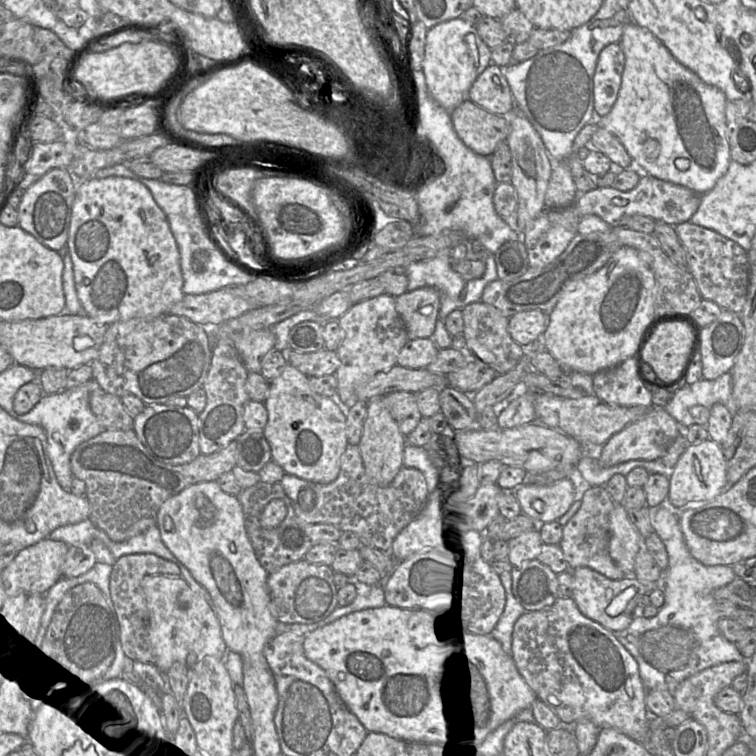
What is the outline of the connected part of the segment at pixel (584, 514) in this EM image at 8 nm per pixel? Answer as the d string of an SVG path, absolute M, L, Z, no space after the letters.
M591 487L582 497L582 504L576 514L563 526L559 546L568 563L569 570L588 567L611 580L621 580L625 573L614 563L609 553L610 514L616 503L603 487Z

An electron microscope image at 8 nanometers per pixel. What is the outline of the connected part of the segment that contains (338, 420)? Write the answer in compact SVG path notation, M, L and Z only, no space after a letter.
M291 364L270 381L268 397L263 402L268 421L263 434L268 441L272 461L286 474L314 483L328 484L336 480L341 456L348 443L346 411L336 398L321 396L310 387L309 377Z

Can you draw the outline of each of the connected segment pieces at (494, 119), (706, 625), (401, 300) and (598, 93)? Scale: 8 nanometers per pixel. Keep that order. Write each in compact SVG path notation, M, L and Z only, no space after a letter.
M470 99L465 100L457 108L450 111L450 117L454 130L462 142L473 152L485 157L490 157L497 145L506 141L510 133L510 123L507 116L492 114Z
M658 508L653 514L652 526L669 558L661 579L664 604L656 616L645 618L638 614L627 628L614 633L637 661L646 690L665 689L672 695L683 680L704 669L746 660L736 644L720 633L720 615L713 597L714 590L731 583L737 576L730 565L705 566L696 560L685 543L679 517L669 509Z
M432 287L417 288L395 297L408 340L432 338L440 309L439 292Z
M611 43L601 50L593 76L595 117L607 115L616 102L624 64L625 56L619 43Z

